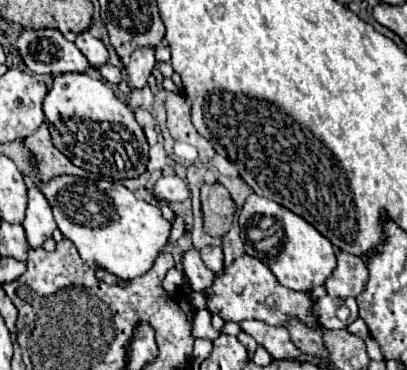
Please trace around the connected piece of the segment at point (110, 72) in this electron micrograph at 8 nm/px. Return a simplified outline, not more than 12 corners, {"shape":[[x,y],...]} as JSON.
{"shape":[[105,64],[99,68],[105,80],[111,84],[123,82],[123,74],[119,68]]}

